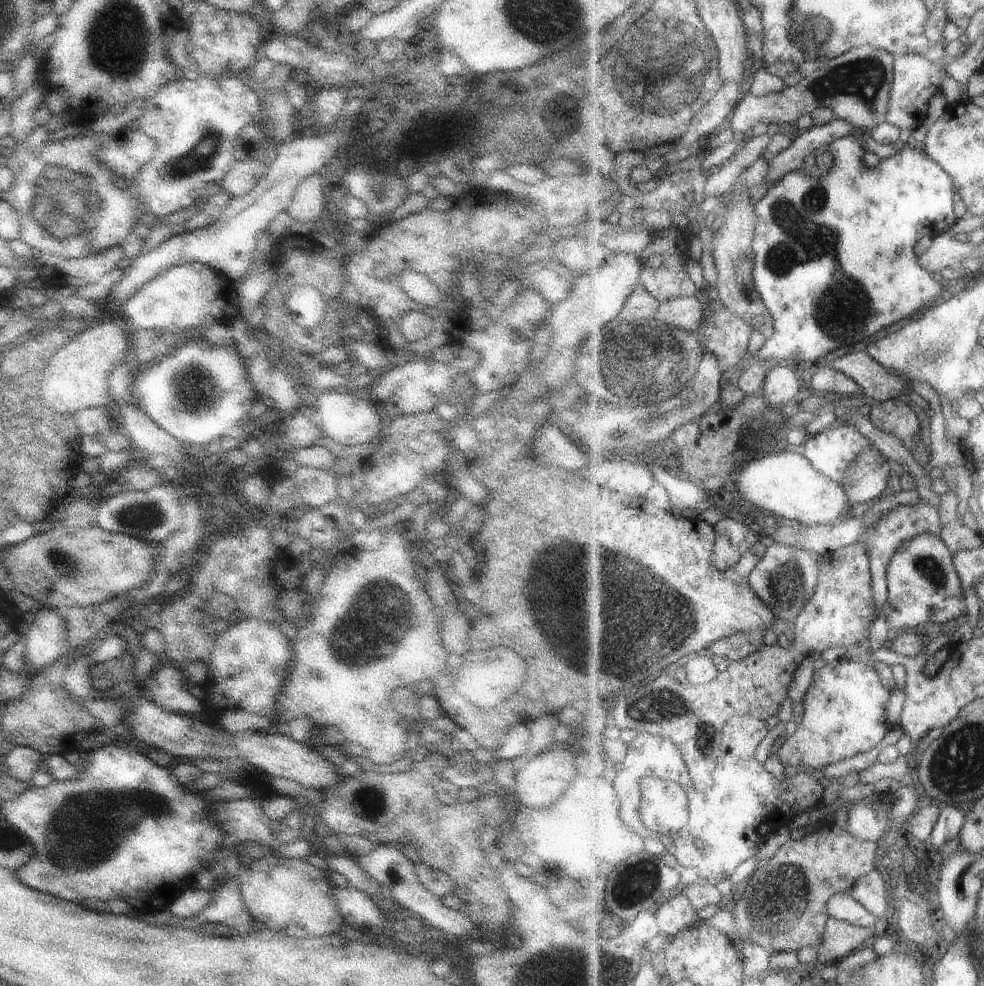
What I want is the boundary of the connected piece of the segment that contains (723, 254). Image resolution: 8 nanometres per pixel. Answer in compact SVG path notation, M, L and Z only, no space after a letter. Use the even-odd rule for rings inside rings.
M738 183L734 187L737 191L734 198L724 198L724 206L728 204L728 212L724 212L722 216L724 225L712 234L711 254L715 259L717 281L716 286L719 291L719 297L724 305L730 310L734 310L734 314L740 314L740 318L747 318L748 322L755 326L755 330L761 332L771 339L776 334L775 318L770 314L770 310L766 308L766 303L762 300L758 286L754 282L754 248L753 242L756 238L756 224L758 224L758 216L756 216L756 205L750 202L750 192L747 188L742 188Z

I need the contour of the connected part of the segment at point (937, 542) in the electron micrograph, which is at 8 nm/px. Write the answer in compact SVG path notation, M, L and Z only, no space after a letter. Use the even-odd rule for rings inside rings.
M924 532L916 540L906 542L906 546L896 552L890 560L888 570L890 580L887 620L891 636L904 630L927 629L935 622L948 622L967 612L966 596L962 580L954 566L954 556L943 538L934 532Z

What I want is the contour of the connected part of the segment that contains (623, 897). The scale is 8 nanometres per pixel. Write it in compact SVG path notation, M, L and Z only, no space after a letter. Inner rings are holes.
M648 851L635 854L632 858L626 860L626 862L622 862L608 877L608 894L610 894L610 898L605 899L608 900L608 906L610 906L610 910L612 910L612 914L609 916L610 926L628 926L628 924L632 924L642 912L656 909L667 897L682 890L683 886L680 882L681 870L681 866L669 866L661 856L654 856Z

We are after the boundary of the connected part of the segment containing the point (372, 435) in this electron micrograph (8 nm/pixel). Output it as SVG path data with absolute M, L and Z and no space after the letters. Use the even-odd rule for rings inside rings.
M334 389L325 391L318 396L317 409L309 411L310 420L324 432L324 437L331 438L337 444L346 446L364 446L375 441L386 426L383 424L380 409L371 400L364 400L350 390L335 393Z

